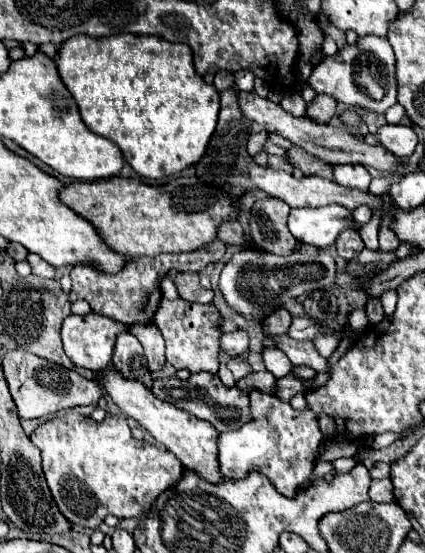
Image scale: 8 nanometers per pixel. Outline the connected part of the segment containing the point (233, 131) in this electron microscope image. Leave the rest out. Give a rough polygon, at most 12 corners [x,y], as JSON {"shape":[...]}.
{"shape":[[235,88],[197,178],[233,196],[261,188],[295,206],[339,204],[385,212],[383,196],[263,168],[247,154],[251,122]]}

